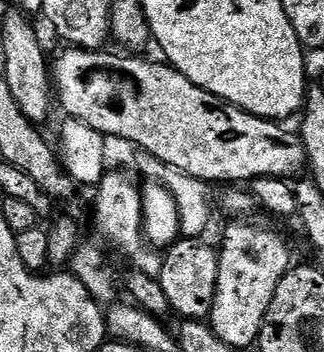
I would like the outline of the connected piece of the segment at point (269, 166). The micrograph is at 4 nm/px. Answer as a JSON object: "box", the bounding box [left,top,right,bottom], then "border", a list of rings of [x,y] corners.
{"box":[53,46,307,185],"border":[[[68,46],[67,51],[60,53],[56,59],[53,59],[53,91],[57,96],[57,103],[64,107],[66,114],[70,118],[84,122],[89,125],[90,129],[95,129],[100,134],[110,137],[124,138],[126,141],[131,141],[141,150],[147,150],[154,158],[159,158],[167,166],[179,171],[179,174],[186,175],[189,178],[201,179],[208,185],[215,183],[231,183],[227,185],[247,185],[256,179],[286,179],[290,180],[291,175],[298,176],[299,170],[306,168],[307,153],[302,139],[294,130],[286,131],[286,126],[280,125],[278,122],[262,119],[256,115],[250,115],[247,111],[243,111],[239,107],[234,107],[232,103],[225,102],[221,97],[217,97],[213,93],[209,93],[205,89],[201,89],[197,85],[193,85],[193,81],[176,71],[174,67],[166,62],[158,61],[159,63],[150,63],[147,59],[122,59],[119,55],[110,55],[110,50],[100,49],[98,51],[82,51],[79,47]]]}

